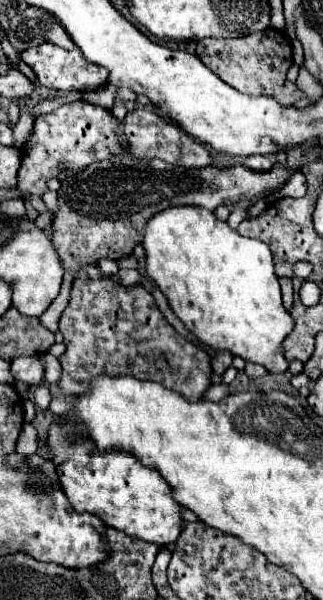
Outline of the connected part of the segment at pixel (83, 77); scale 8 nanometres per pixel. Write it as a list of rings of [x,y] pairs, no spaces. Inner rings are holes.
[[[44,43],[44,45],[22,51],[20,57],[26,65],[32,67],[40,85],[48,87],[48,89],[56,89],[56,91],[94,91],[94,89],[102,87],[108,79],[108,71],[104,67],[98,67],[98,65],[86,61],[84,55],[78,49],[66,51],[58,45]]]

